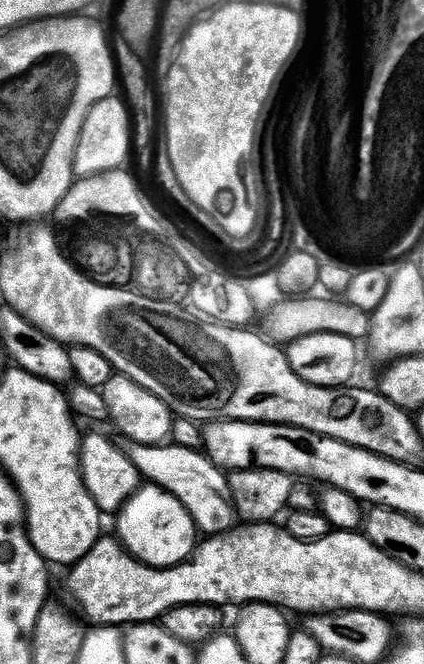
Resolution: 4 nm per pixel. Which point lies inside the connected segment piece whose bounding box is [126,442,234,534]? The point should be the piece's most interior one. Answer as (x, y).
(187, 474)

